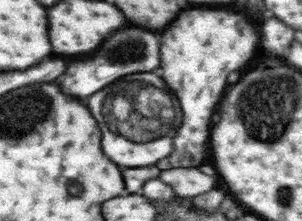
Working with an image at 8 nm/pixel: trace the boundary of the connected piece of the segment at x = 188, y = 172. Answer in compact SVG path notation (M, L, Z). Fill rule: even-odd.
M165 169L157 179L169 185L177 197L195 197L213 187L213 179L195 169Z

